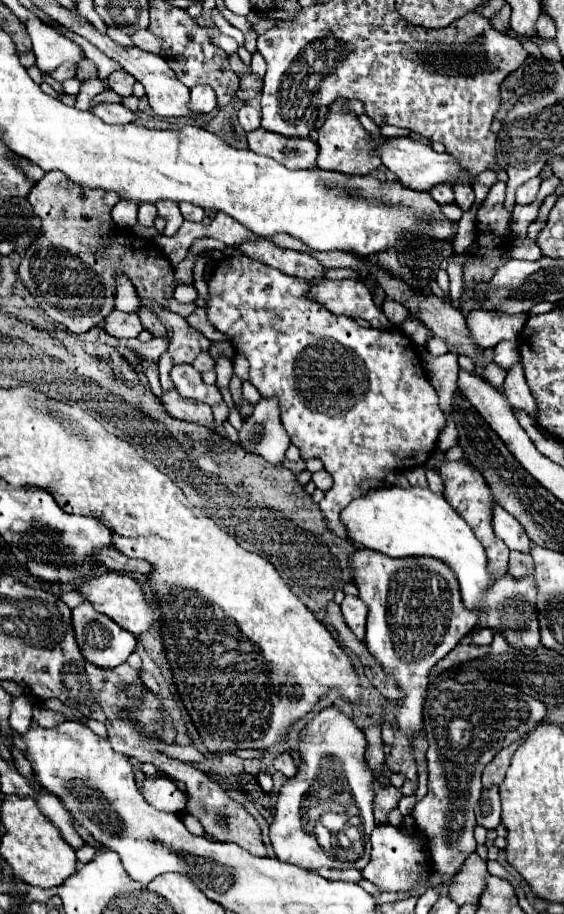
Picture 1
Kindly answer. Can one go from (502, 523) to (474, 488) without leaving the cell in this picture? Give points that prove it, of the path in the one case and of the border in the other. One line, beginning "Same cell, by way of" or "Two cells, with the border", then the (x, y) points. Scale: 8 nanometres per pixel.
Two cells, with the border (496, 504), (493, 511), (493, 529), (495, 535), (505, 541), (510, 550)

